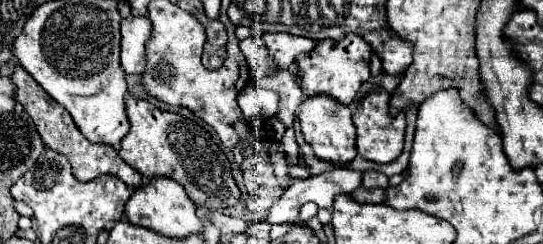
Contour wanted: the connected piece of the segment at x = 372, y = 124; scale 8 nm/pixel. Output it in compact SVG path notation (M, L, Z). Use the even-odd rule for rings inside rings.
M376 88L374 92L368 92L362 100L360 106L360 114L352 116L352 122L356 126L356 150L364 160L376 162L376 164L390 164L394 162L404 148L404 128L406 128L406 118L404 114L398 116L390 116L390 108L388 108L388 100L390 96L386 92L382 92L380 88Z

